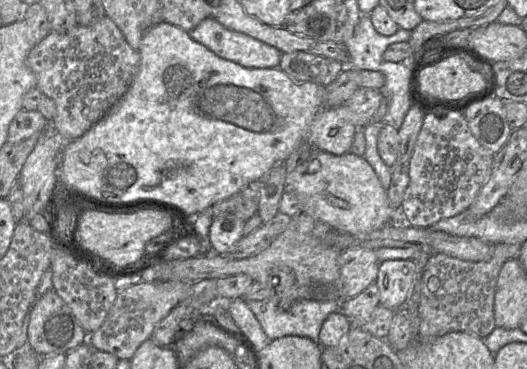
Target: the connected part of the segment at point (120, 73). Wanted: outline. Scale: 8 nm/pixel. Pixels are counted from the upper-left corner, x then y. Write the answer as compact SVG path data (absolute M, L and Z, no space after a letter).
M105 16L92 26L77 25L67 33L51 31L29 52L27 65L36 77L36 88L56 104L52 129L66 140L75 140L128 91L139 70L140 53L131 48L116 24Z

